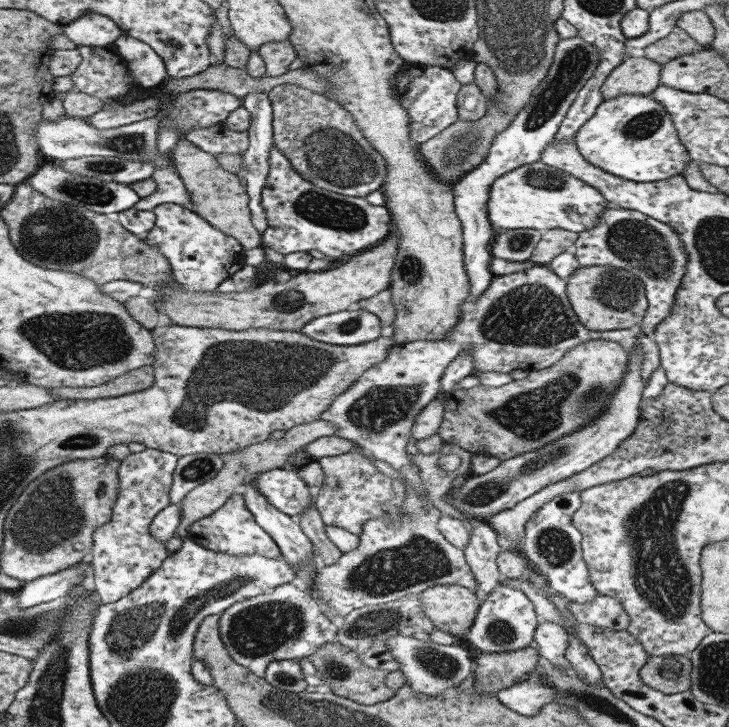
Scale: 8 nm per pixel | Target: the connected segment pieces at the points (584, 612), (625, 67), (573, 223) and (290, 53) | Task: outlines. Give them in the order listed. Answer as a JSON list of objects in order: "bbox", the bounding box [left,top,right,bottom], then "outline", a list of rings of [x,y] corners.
[{"bbox":[564,595,630,631],"outline":[[[598,595],[595,599],[578,604],[564,597],[567,609],[577,622],[602,626],[610,630],[624,631],[630,622],[622,604],[610,596]]]},{"bbox":[602,56,661,100],"outline":[[[646,56],[626,57],[602,84],[603,100],[610,100],[623,94],[650,95],[660,85],[661,68],[661,64]]]},{"bbox":[486,161,608,238],"outline":[[[540,161],[522,165],[494,181],[486,203],[492,238],[496,238],[502,228],[530,228],[540,232],[563,229],[580,234],[594,229],[608,207],[596,188]]]},{"bbox":[257,40,298,76],"outline":[[[291,40],[272,41],[263,44],[257,50],[265,62],[265,76],[280,76],[288,72],[288,66],[296,60],[298,56],[296,49],[291,46]]]}]

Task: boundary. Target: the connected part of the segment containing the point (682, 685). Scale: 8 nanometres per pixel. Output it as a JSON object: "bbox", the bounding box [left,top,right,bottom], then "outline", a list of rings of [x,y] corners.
{"bbox":[640,656,692,695],"outline":[[[649,656],[640,668],[640,679],[648,687],[673,695],[689,691],[692,686],[692,664],[689,656]]]}

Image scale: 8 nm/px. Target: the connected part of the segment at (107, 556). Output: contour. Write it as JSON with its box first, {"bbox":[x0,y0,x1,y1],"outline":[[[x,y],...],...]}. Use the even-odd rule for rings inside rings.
{"bbox":[89,448,179,603],"outline":[[[147,448],[138,453],[130,453],[118,469],[119,495],[113,506],[110,522],[103,524],[94,531],[93,547],[89,561],[92,566],[91,585],[97,593],[98,599],[103,603],[113,603],[128,596],[135,588],[138,588],[150,575],[162,566],[168,557],[168,551],[164,542],[150,534],[150,523],[155,514],[171,504],[169,492],[172,486],[172,477],[179,456],[169,452],[162,452]]]}

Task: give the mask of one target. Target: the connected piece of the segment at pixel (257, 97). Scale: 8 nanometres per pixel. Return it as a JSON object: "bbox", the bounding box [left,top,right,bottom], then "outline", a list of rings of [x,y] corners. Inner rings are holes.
{"bbox":[239,92,273,232],"outline":[[[251,92],[243,98],[243,107],[250,113],[251,123],[248,129],[249,146],[241,157],[246,165],[246,170],[239,173],[249,197],[249,208],[251,209],[251,222],[255,228],[264,232],[268,229],[267,216],[262,207],[262,190],[266,186],[266,180],[270,172],[269,150],[273,145],[273,106],[267,93]]]}

